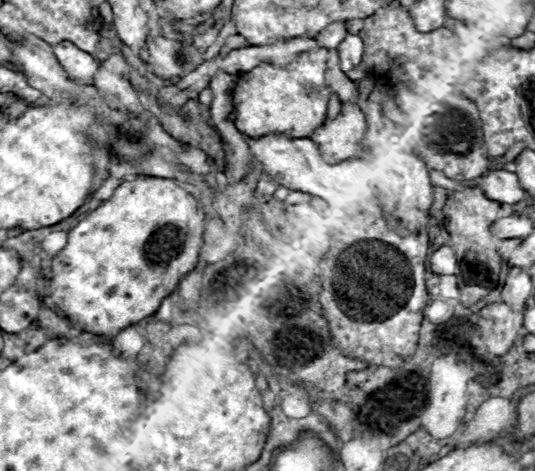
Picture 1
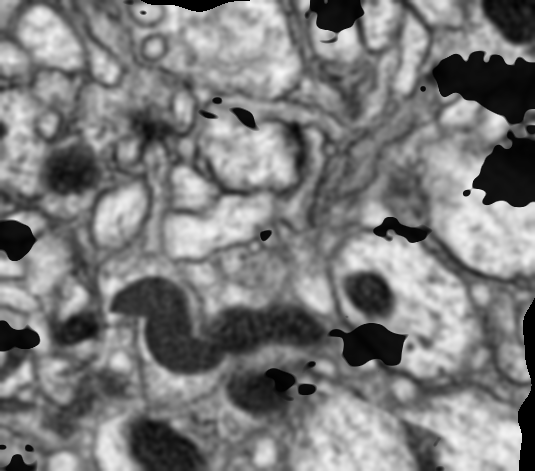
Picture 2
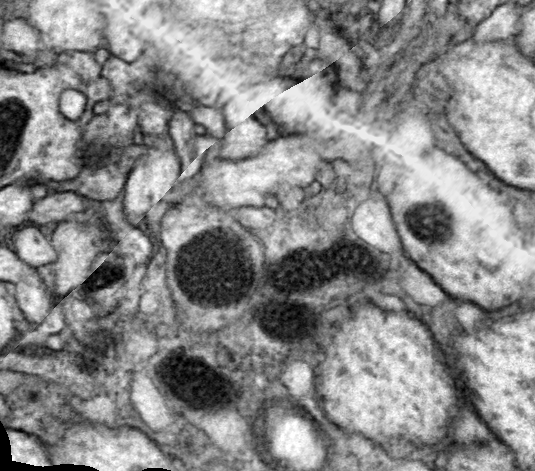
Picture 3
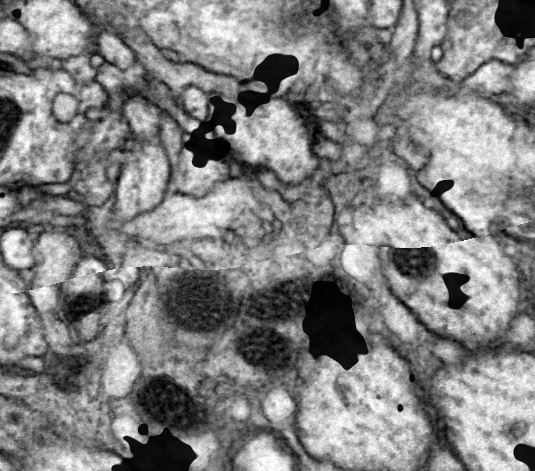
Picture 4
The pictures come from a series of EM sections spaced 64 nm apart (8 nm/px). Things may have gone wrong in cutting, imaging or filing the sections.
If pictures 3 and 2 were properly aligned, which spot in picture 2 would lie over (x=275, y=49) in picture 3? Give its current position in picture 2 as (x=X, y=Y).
(x=269, y=93)

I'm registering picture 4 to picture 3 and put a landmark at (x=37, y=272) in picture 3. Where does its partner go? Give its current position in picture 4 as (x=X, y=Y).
(x=22, y=274)

